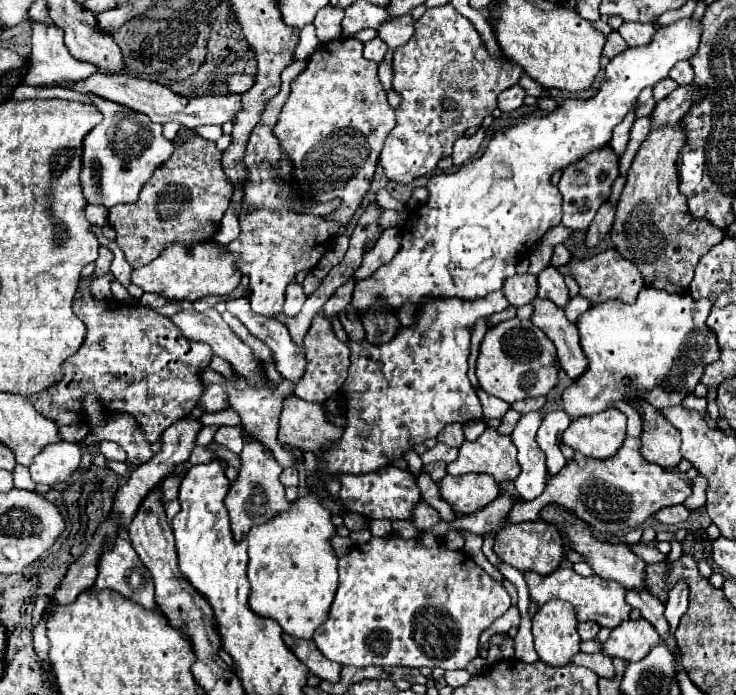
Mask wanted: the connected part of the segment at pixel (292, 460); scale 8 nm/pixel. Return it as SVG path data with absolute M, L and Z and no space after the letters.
M284 380L276 390L270 390L270 388L246 388L243 390L227 388L226 390L230 408L240 414L246 432L256 436L262 444L266 444L268 448L272 449L276 460L283 468L293 467L297 461L295 455L278 444L278 420L280 420L280 412L282 412L282 400L286 394L290 394L294 390L294 386L296 386L294 382Z

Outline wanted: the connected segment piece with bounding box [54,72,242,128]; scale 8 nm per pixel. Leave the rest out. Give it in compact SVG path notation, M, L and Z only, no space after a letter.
M96 72L86 80L78 80L78 82L60 82L54 86L62 86L62 88L70 88L76 90L80 94L94 94L100 96L104 100L110 102L118 102L134 112L146 114L152 122L178 122L182 126L188 128L196 128L202 124L224 124L228 120L234 120L234 116L240 112L242 104L240 104L240 94L228 94L228 96L200 96L200 98L184 98L174 94L170 88L158 84L158 82L148 82L148 80L140 80L140 78L132 78L132 76L124 76L124 74L104 74L104 72Z

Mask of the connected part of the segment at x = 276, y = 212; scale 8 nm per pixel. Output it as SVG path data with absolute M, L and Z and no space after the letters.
M296 62L296 66L290 66L290 72L284 72L282 94L274 96L266 104L266 110L262 112L262 118L250 136L250 142L246 148L246 168L248 168L250 180L244 190L244 202L254 204L258 210L252 214L240 216L242 232L238 240L228 244L228 250L240 256L236 264L242 270L242 274L250 276L250 306L254 314L260 314L266 318L276 318L278 314L282 314L286 286L294 280L294 276L300 270L312 270L318 264L318 260L324 256L324 252L328 250L332 238L338 232L340 234L346 232L336 222L328 222L322 216L296 214L290 210L290 206L296 208L296 206L304 206L306 202L296 200L296 194L292 194L296 192L292 184L288 184L292 166L290 162L282 160L280 142L278 138L272 136L272 128L278 120L280 108L284 106L288 98L290 82L304 68L306 68L306 62Z

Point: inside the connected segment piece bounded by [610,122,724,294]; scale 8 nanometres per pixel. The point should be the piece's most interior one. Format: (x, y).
(653, 228)

